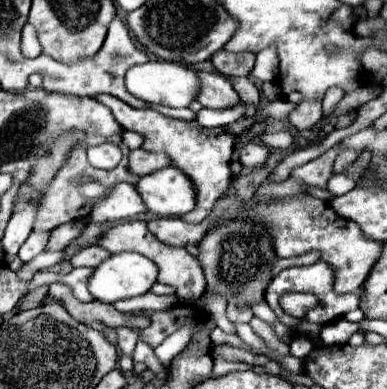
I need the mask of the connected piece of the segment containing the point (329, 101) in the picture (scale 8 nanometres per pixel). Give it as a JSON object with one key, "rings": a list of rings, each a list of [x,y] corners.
{"rings":[[[333,88],[333,90],[329,90],[327,94],[325,94],[325,98],[322,100],[322,110],[323,110],[323,118],[327,120],[329,118],[329,112],[337,106],[337,102],[343,98],[343,90],[339,90],[339,88]]]}

